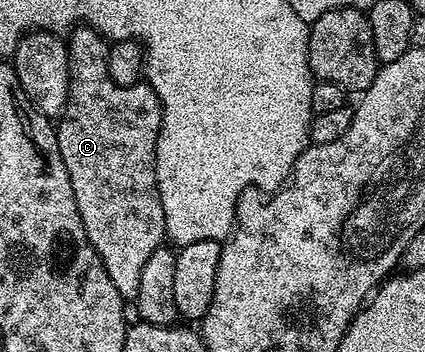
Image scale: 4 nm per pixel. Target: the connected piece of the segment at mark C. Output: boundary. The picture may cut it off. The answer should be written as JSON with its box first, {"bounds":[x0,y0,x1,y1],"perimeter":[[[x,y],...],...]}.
{"bounds":[57,27,167,299],"perimeter":[[[79,27],[70,37],[66,42],[70,65],[68,101],[57,121],[61,159],[65,159],[65,171],[69,171],[69,179],[73,183],[73,199],[77,199],[77,211],[81,215],[81,223],[85,223],[89,243],[93,243],[105,271],[109,271],[113,287],[117,287],[123,298],[133,299],[137,295],[137,287],[141,287],[145,262],[153,251],[161,248],[167,237],[165,211],[161,207],[155,174],[155,152],[163,108],[150,85],[118,85],[107,76],[109,45],[98,29]]]}

